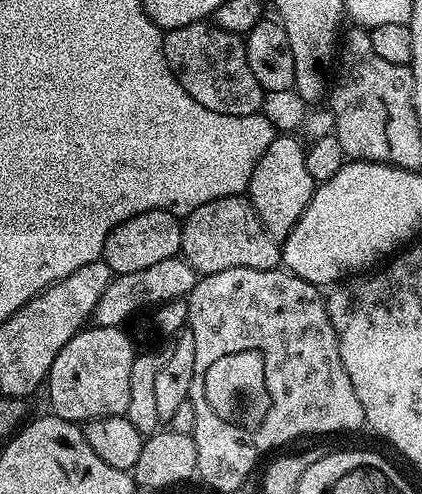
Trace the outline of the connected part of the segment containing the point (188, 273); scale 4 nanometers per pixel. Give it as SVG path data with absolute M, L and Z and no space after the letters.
M181 255L164 258L164 262L155 262L145 270L132 270L132 274L115 275L104 294L100 294L100 302L96 302L93 323L99 328L122 328L125 320L141 308L153 310L160 304L189 297L199 279L199 273Z

